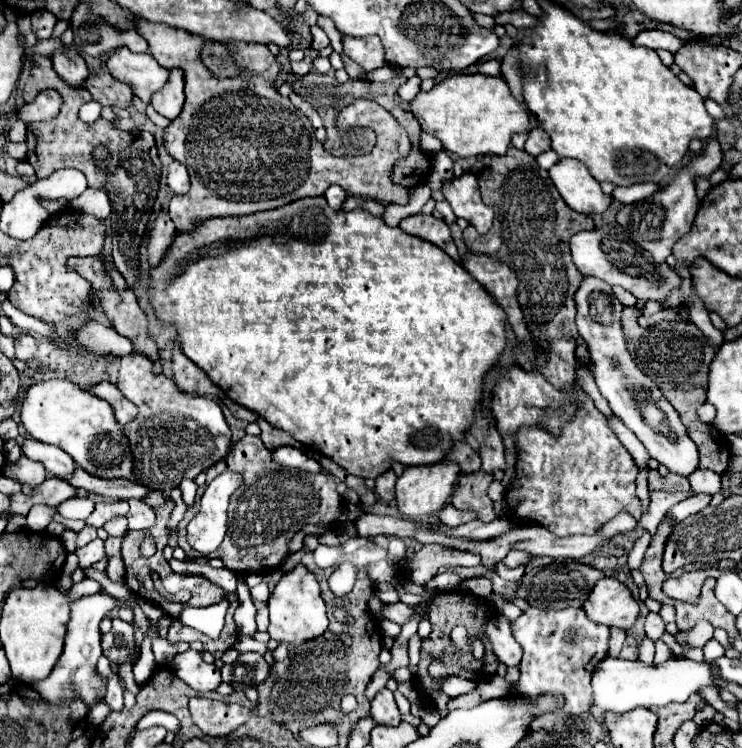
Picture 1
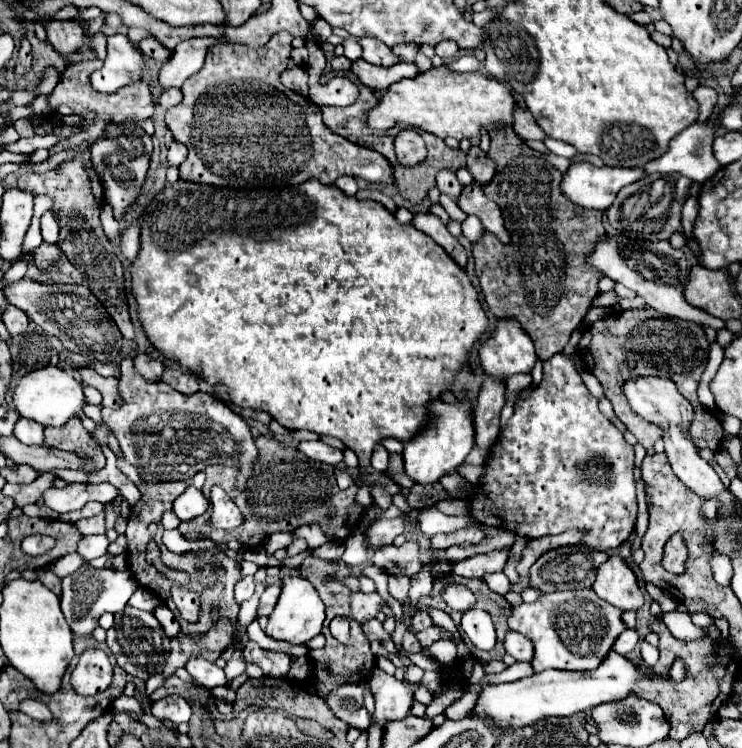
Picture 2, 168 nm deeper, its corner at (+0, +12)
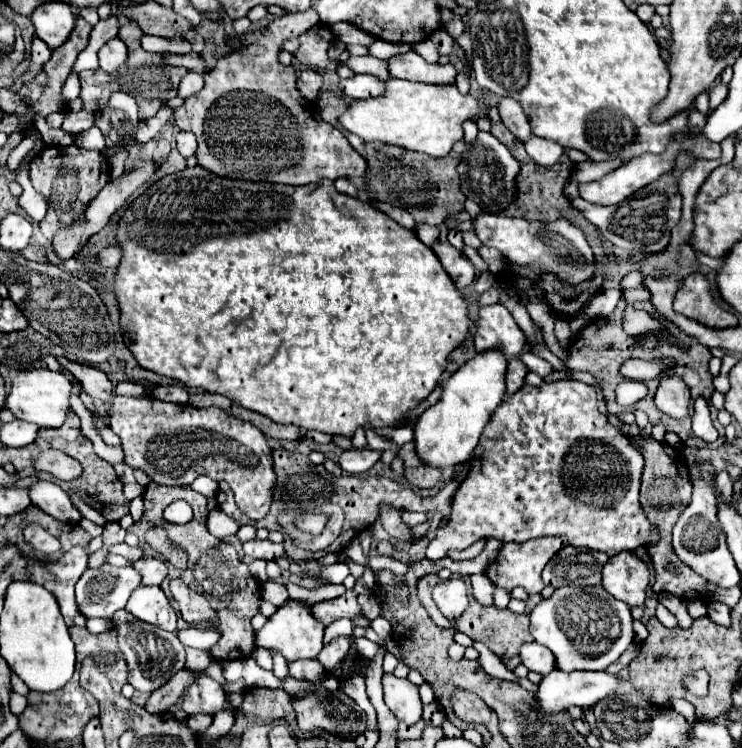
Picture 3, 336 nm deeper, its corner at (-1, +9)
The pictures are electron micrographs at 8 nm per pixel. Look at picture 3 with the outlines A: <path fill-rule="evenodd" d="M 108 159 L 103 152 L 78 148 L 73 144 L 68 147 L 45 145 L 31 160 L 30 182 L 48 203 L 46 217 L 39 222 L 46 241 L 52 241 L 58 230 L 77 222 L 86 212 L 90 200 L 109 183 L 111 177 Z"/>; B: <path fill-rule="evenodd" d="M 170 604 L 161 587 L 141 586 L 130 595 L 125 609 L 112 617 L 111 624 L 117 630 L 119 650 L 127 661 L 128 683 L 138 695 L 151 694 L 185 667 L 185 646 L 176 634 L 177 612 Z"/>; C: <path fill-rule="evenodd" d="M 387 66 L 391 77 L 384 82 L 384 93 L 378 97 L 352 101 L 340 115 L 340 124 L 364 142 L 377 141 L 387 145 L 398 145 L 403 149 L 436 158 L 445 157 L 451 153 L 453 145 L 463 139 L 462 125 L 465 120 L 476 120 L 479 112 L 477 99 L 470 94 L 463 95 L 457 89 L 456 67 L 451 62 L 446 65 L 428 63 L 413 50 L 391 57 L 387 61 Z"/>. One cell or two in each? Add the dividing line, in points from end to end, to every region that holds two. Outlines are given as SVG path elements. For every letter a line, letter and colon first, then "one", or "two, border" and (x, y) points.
A: one
B: two, border (124, 609), (144, 622), (175, 633)
C: two, border (391, 76), (429, 84), (454, 84)

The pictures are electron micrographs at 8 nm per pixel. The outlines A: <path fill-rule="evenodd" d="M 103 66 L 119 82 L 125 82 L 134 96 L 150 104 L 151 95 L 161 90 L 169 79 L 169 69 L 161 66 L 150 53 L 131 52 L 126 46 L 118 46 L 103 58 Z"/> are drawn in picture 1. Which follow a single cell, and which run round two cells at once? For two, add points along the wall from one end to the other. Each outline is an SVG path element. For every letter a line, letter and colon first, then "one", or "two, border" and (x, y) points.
A: one

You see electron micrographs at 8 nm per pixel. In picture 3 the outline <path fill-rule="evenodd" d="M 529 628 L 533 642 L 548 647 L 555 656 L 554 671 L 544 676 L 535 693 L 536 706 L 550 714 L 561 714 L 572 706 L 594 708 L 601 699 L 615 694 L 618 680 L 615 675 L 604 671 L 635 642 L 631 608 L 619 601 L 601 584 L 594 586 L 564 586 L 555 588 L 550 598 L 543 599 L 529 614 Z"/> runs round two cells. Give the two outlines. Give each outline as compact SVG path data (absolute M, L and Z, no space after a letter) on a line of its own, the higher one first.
M601 584L594 586L564 586L555 588L550 598L543 599L529 614L533 642L548 647L555 656L555 667L561 671L604 671L635 642L631 608L619 601Z
M556 668L543 677L534 698L537 708L550 714L561 714L561 711L567 711L572 706L593 709L601 699L615 694L617 685L617 677L605 671L565 672Z

